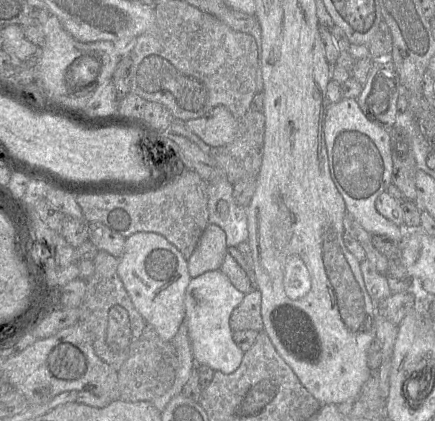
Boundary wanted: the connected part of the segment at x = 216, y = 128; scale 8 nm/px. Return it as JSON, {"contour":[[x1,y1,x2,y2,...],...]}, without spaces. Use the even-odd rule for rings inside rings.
{"contour":[[218,105,199,118,185,121,185,126,210,147,220,147,235,139,239,119,227,107]]}

